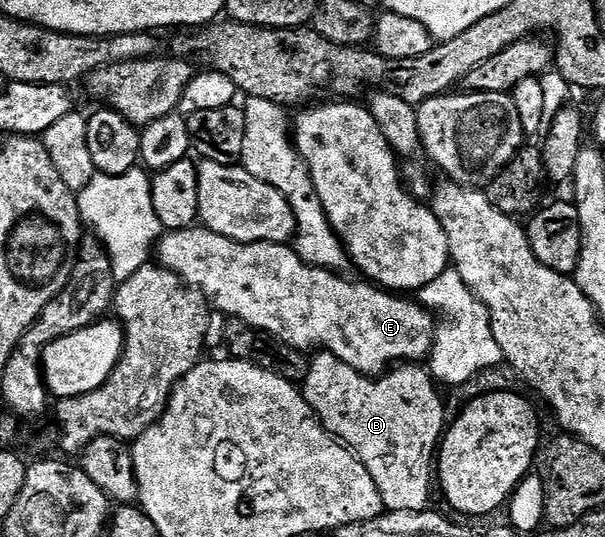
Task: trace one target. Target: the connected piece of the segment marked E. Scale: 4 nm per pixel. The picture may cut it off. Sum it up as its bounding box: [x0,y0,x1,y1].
[155,226,438,378]

